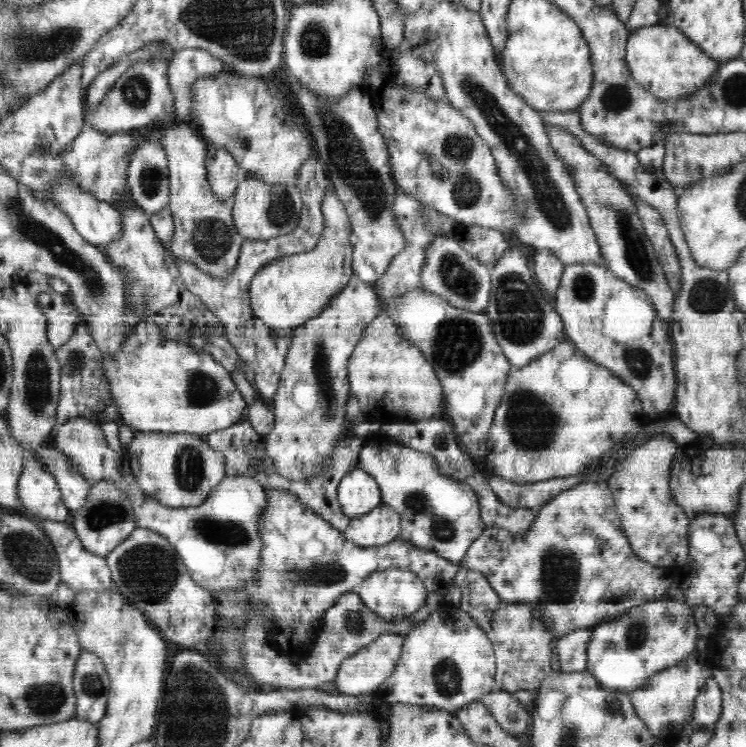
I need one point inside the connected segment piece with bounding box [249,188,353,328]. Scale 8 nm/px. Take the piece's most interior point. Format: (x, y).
(289, 291)

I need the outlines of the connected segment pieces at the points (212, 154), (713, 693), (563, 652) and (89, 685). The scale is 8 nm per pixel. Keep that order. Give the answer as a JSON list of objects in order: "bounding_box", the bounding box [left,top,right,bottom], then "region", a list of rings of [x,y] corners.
[{"bounding_box":[206,145,246,202],"region":[[[208,145],[206,162],[207,178],[217,200],[224,202],[235,196],[238,184],[246,179],[245,173],[238,167],[232,154],[216,145]]]},{"bounding_box":[692,670,722,730],"region":[[[710,670],[706,684],[696,697],[692,714],[697,729],[714,730],[715,722],[720,719],[722,710],[722,689],[717,685]]]},{"bounding_box":[554,628,591,673],"region":[[[591,628],[586,630],[576,629],[566,637],[558,639],[554,643],[554,653],[555,653],[555,666],[556,669],[564,673],[574,673],[574,672],[585,672],[587,671],[587,652],[588,652],[588,642]]]},{"bounding_box":[72,651,110,723],"region":[[[83,651],[76,665],[72,684],[77,701],[74,718],[98,723],[106,715],[110,678],[103,661],[94,653]]]}]

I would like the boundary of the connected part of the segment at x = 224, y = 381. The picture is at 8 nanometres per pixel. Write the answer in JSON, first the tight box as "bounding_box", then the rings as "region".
{"bounding_box":[102,318,246,435],"region":[[[149,318],[140,320],[134,326],[132,334],[116,354],[104,354],[102,365],[106,371],[106,381],[110,383],[110,395],[118,407],[118,420],[121,424],[131,426],[135,432],[210,435],[236,424],[244,416],[246,401],[232,380],[232,374],[215,361],[210,353],[162,337],[158,325]]]}

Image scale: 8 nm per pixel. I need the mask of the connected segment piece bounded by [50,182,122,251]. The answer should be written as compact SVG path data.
M62 182L50 186L52 202L58 205L70 218L76 231L90 244L106 251L107 246L122 236L121 211L110 205L108 202L97 200L91 193L81 190L71 182Z

